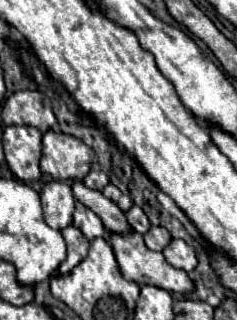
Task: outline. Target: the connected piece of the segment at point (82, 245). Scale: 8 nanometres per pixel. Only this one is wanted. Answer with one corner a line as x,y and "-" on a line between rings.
74,225
66,227
66,229
62,231
62,235
64,235
64,241
66,241
66,245
68,245
68,257
66,257
66,261
60,265
60,273
68,273
70,269
74,269
74,267
88,255
90,243
88,243
88,239
80,233
80,229
76,229

